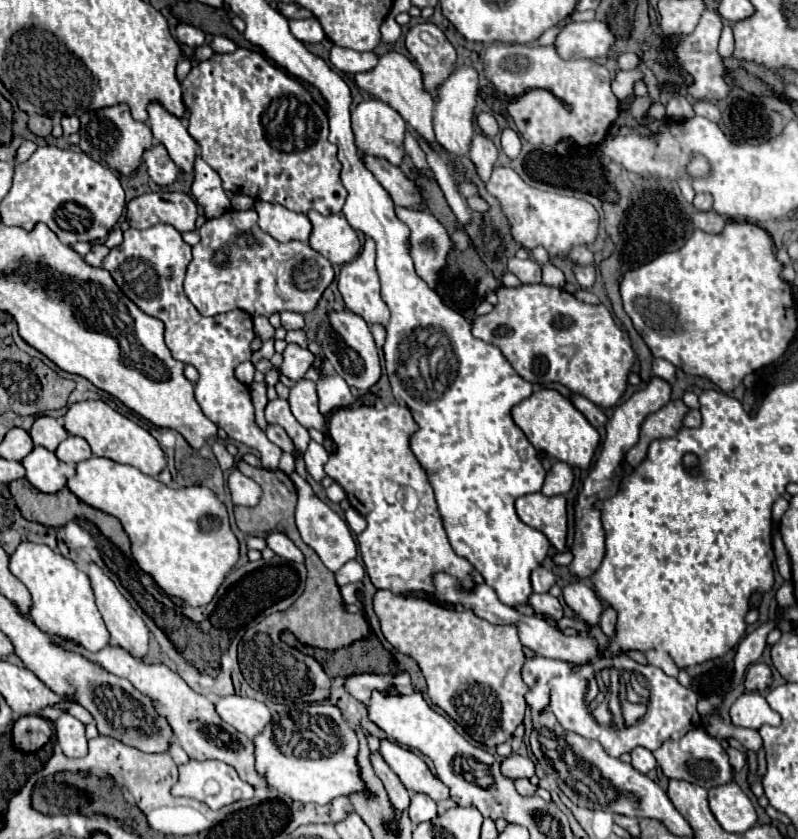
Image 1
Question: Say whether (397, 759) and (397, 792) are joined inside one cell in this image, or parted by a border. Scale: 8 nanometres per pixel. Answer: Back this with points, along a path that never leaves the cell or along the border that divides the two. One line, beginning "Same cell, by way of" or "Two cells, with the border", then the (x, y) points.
Two cells, with the border (379, 752), (384, 761), (390, 766), (390, 769), (398, 775), (404, 787), (410, 792)

